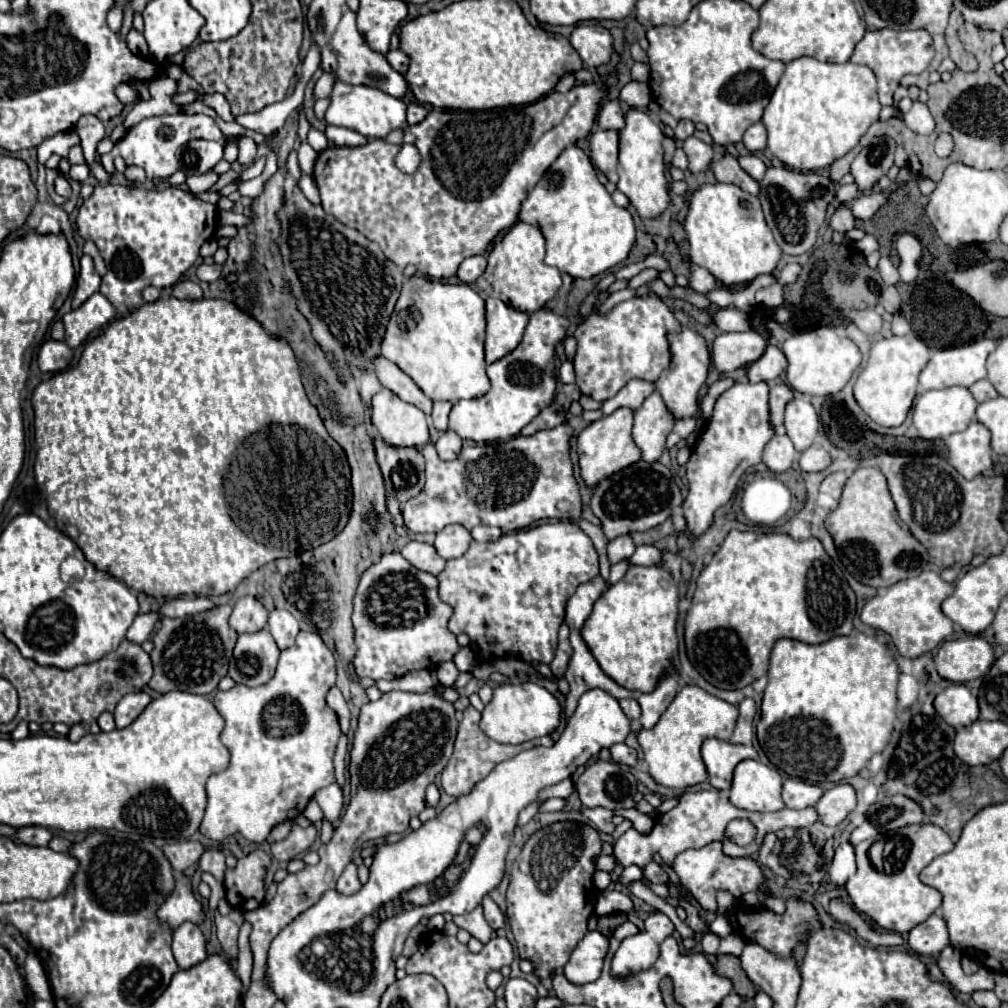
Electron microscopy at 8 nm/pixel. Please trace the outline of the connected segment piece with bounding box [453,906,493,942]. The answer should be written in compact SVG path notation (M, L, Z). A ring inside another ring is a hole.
M477 906L473 912L463 914L463 916L453 916L453 922L459 928L465 928L471 936L479 938L481 942L487 942L491 938L491 926L483 918L483 906Z

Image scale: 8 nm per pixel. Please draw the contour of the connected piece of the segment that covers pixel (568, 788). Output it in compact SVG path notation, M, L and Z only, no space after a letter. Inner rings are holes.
M563 780L563 782L555 784L555 786L543 788L543 790L539 792L539 796L537 796L535 802L543 802L543 800L547 800L547 798L567 798L571 792L573 792L573 782L571 782L571 780Z

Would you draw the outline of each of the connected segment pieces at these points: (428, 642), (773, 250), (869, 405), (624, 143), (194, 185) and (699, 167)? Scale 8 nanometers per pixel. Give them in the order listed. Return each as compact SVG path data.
M399 552L381 554L379 562L369 566L361 574L355 598L353 598L353 628L355 628L355 646L357 654L353 658L353 670L357 676L369 676L373 680L385 678L395 680L411 670L433 670L441 662L453 658L459 650L455 636L447 630L447 620L453 614L451 606L439 600L437 596L437 578L433 574L413 568Z
M705 184L695 190L685 218L691 262L707 268L725 286L751 282L759 274L771 274L781 258L757 196L745 194L733 184Z
M915 334L891 336L873 344L867 366L861 370L853 392L863 412L879 426L901 426L913 406L917 394L917 380L929 362L929 348Z
M635 108L629 110L625 114L625 122L627 122L625 128L619 132L621 142L619 142L617 188L629 198L631 206L637 210L641 218L657 218L671 204L669 182L667 182L665 164L663 164L663 148L661 148L663 132L643 110L635 110Z
M207 170L205 174L197 174L197 176L189 176L185 180L187 188L193 192L193 194L201 194L201 192L207 192L215 182L219 180L219 174L215 170Z
M689 136L683 144L683 150L689 158L689 170L691 172L703 172L709 168L711 160L713 160L713 148L709 144L705 144L703 140Z

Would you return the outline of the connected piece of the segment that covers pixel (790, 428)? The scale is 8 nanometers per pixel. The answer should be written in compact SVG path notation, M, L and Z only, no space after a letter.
M797 396L787 404L785 428L787 428L787 436L791 438L791 442L799 452L807 450L813 444L813 438L819 428L819 418L809 400L805 400L803 396Z

